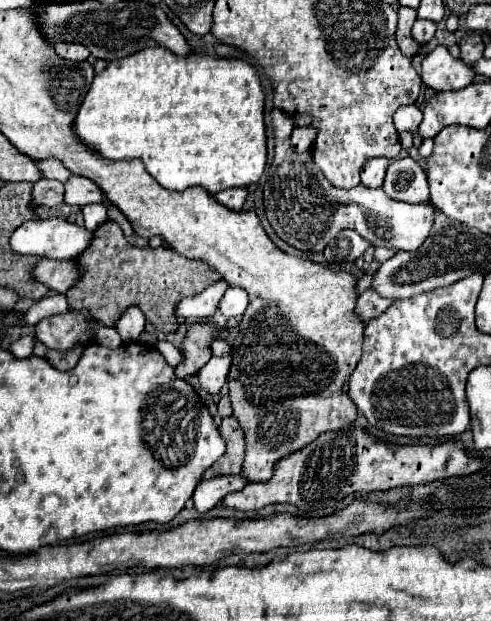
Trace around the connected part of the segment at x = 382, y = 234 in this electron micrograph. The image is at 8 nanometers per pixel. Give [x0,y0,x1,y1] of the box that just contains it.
[264,108,436,252]

